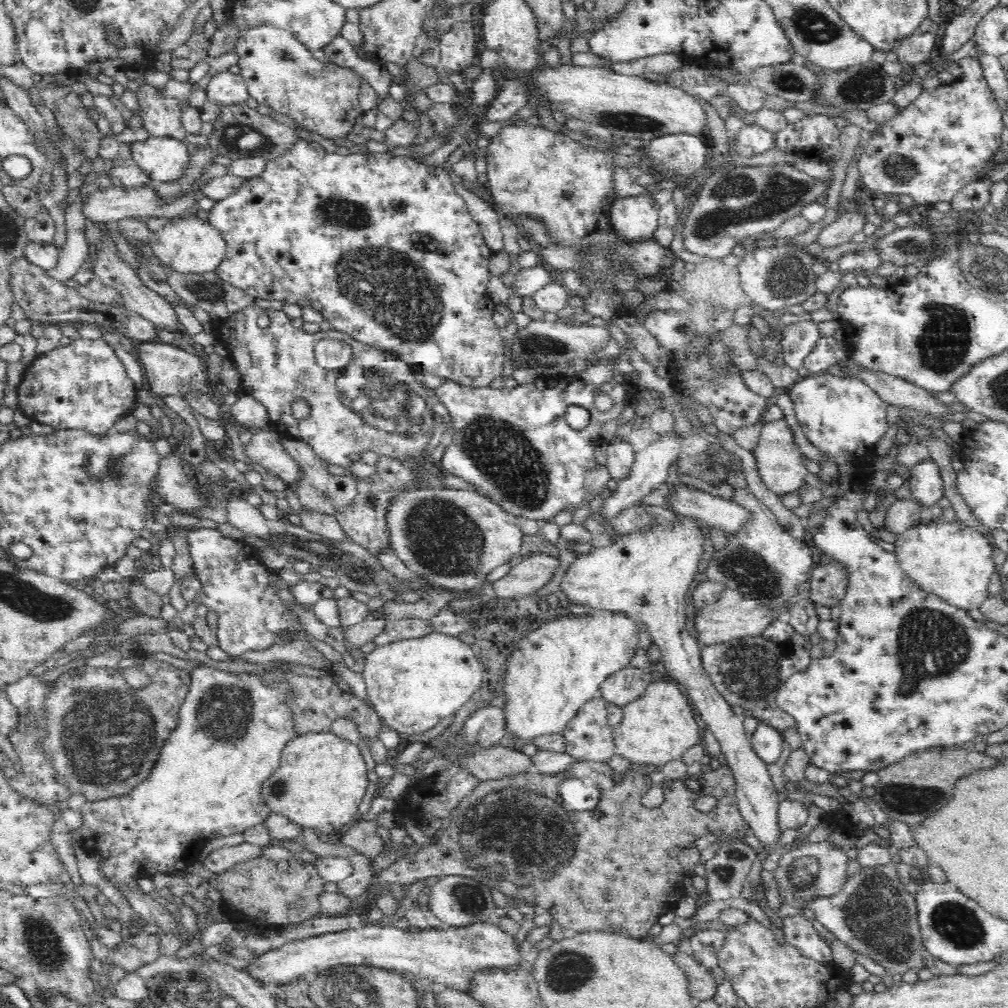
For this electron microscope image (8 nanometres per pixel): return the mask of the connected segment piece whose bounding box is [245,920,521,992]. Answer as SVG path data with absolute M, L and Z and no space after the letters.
M486 921L468 924L462 928L449 927L432 928L432 930L407 931L396 926L380 928L377 925L368 925L358 929L346 929L325 935L308 937L300 940L291 940L286 944L257 956L246 965L245 973L257 980L263 987L274 989L285 987L298 979L305 978L310 972L325 972L337 966L374 967L391 969L398 972L408 970L416 977L426 979L429 984L442 984L445 988L452 988L466 992L471 976L483 968L518 968L520 947L514 935L502 930L496 922Z

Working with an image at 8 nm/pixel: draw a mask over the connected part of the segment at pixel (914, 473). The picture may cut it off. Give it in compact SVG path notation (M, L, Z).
M931 457L911 468L909 486L911 496L918 499L918 503L922 503L926 509L945 497L942 471Z

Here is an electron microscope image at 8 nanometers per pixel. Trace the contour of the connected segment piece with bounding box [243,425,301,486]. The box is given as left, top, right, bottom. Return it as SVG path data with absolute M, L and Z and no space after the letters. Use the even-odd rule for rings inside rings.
M271 425L261 429L243 446L244 456L250 464L260 464L293 486L300 478L301 470L297 462L283 449L281 437Z

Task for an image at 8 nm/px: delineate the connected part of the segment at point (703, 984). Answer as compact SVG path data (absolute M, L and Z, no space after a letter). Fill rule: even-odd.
M678 950L673 962L686 975L689 993L694 1001L712 999L717 987L714 975L707 966L694 958L694 955Z

